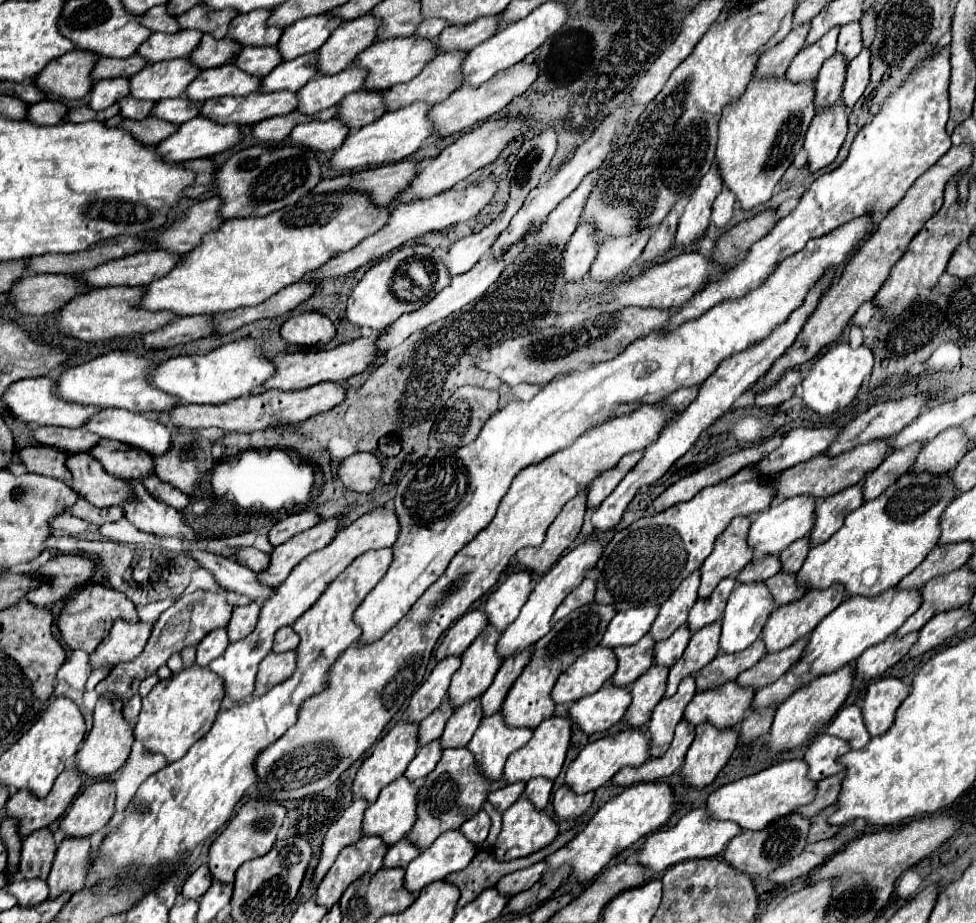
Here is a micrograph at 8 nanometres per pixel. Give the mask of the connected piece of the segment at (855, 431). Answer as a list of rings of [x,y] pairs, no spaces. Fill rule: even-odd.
[[[916,395],[916,397],[904,397],[900,401],[886,401],[886,403],[878,403],[872,405],[866,413],[858,415],[854,421],[850,421],[846,427],[840,429],[838,437],[828,445],[828,449],[824,451],[824,455],[836,457],[842,455],[846,451],[852,451],[858,445],[864,443],[872,443],[872,441],[880,441],[880,439],[890,439],[892,435],[900,433],[912,419],[916,419],[916,415],[920,415],[920,409],[926,405],[926,397],[924,395]]]

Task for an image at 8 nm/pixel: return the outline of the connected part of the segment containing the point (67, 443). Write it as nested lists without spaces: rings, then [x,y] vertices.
[[[38,427],[36,431],[32,431],[32,437],[40,445],[50,445],[56,449],[64,449],[68,453],[88,453],[92,445],[100,441],[100,437],[96,437],[90,431],[66,429],[66,427],[62,429],[60,427]]]

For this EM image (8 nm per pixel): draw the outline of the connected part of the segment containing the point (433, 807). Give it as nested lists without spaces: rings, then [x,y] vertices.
[[[466,747],[464,749],[444,749],[440,763],[436,765],[436,771],[432,771],[432,775],[424,777],[418,783],[418,807],[416,807],[418,819],[412,825],[406,839],[412,845],[416,845],[420,851],[424,851],[426,847],[432,845],[432,841],[436,841],[436,837],[440,837],[446,831],[458,829],[464,821],[472,819],[482,809],[488,795],[502,785],[506,783],[488,781],[478,773],[472,753]]]

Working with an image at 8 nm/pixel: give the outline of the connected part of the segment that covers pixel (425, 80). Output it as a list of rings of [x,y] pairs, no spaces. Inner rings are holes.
[[[448,51],[448,55],[436,55],[412,81],[394,85],[382,91],[386,111],[396,111],[416,101],[424,101],[428,105],[436,105],[444,101],[452,91],[456,91],[456,71],[460,71],[460,59],[466,53],[456,55]]]

